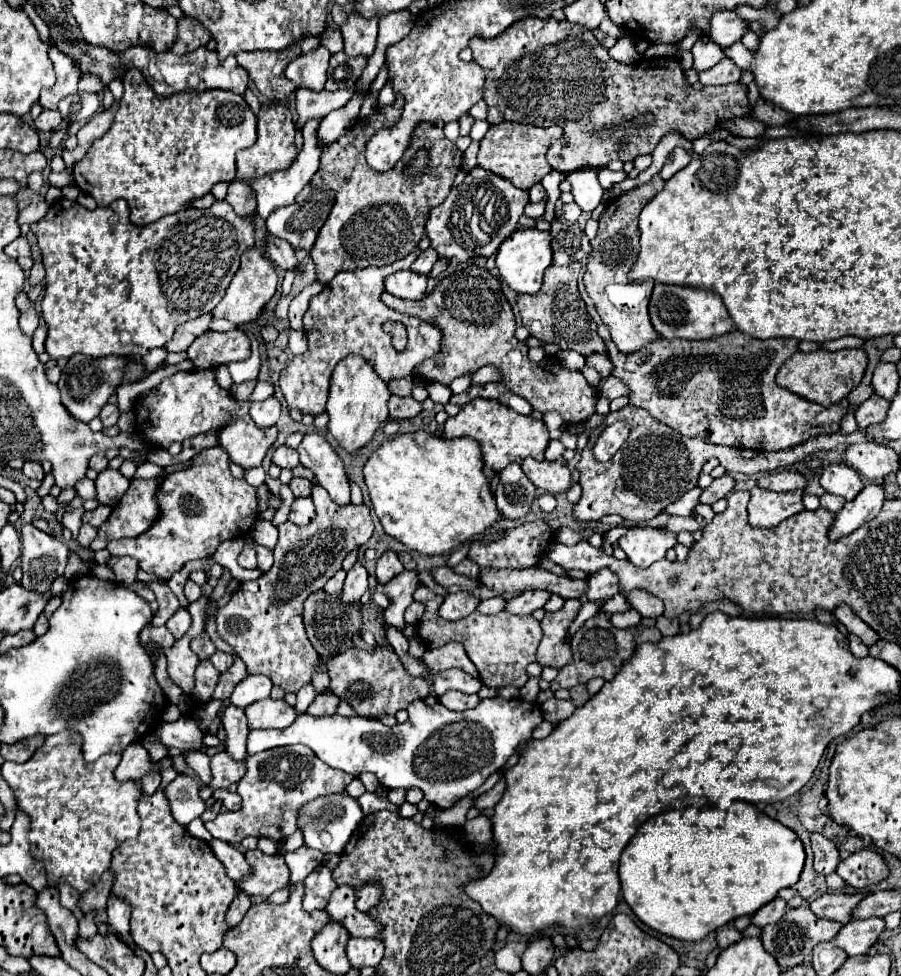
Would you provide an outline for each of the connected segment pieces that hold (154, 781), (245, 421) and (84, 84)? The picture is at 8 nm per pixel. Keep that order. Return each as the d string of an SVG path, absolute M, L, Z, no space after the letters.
M155 771L155 773L147 775L147 777L143 777L143 781L141 781L141 789L143 789L143 793L151 795L151 793L159 787L159 783L161 783L161 775Z
M249 415L241 417L237 423L227 425L219 431L217 441L227 451L229 459L243 469L259 467L267 449L277 439L277 427L259 429Z
M85 73L84 76L80 79L77 89L79 92L98 93L102 91L103 84L97 75Z

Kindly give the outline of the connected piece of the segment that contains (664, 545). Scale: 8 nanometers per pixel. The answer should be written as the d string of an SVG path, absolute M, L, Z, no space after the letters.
M637 525L631 527L621 539L619 547L625 551L627 559L639 568L647 568L651 563L665 557L667 549L675 547L675 535L661 529Z

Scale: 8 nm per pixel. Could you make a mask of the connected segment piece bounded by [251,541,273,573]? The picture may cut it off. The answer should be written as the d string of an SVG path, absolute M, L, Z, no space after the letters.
M251 541L251 545L255 547L255 551L257 551L257 567L265 573L265 571L269 571L271 569L271 565L273 565L273 551L271 549L267 549L267 547L263 547L263 545L259 545L259 543L255 543L255 541Z

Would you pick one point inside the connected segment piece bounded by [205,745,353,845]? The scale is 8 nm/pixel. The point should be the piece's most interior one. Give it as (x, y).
(277, 782)

